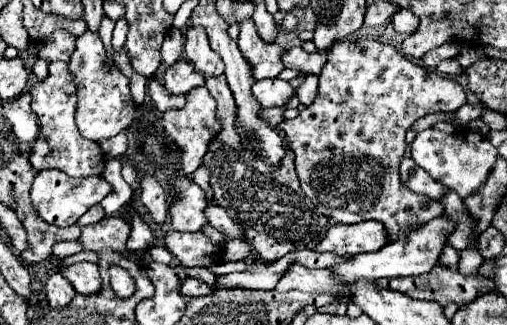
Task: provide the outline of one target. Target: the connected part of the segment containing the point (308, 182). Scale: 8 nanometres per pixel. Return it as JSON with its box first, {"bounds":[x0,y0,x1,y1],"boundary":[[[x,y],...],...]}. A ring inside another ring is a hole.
{"bounds":[278,41,466,239],"boundary":[[[340,41],[328,49],[328,63],[320,75],[316,101],[300,111],[296,119],[284,119],[278,129],[286,135],[288,147],[296,155],[294,163],[302,191],[330,223],[362,223],[376,219],[384,223],[390,239],[394,239],[402,227],[426,223],[444,213],[440,201],[418,195],[400,181],[400,161],[408,147],[406,131],[418,117],[438,111],[456,111],[464,103],[466,91],[462,85],[412,63],[398,53],[396,47],[378,41]]]}

